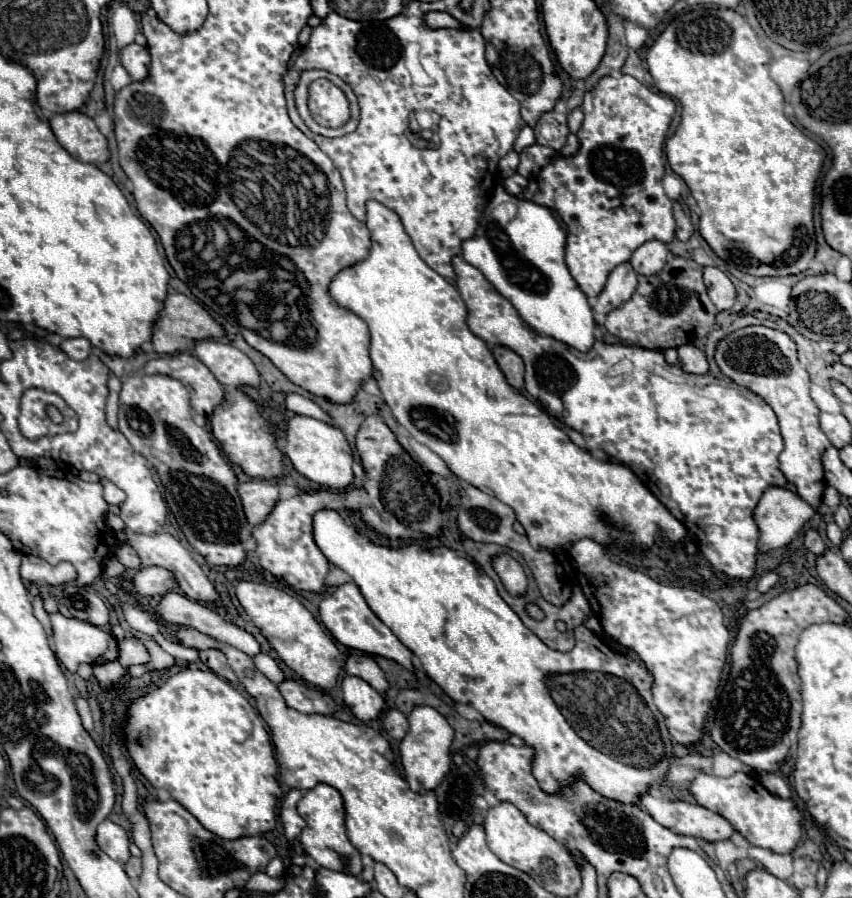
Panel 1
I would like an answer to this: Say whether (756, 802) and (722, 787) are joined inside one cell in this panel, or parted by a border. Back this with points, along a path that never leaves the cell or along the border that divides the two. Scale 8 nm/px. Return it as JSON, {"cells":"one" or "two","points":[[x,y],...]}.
{"cells":"one","points":[[737,803]]}

